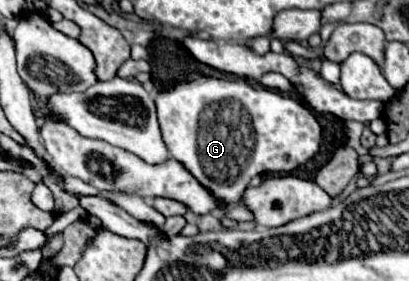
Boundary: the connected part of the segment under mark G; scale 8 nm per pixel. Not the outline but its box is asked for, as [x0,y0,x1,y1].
[156,75,322,207]

